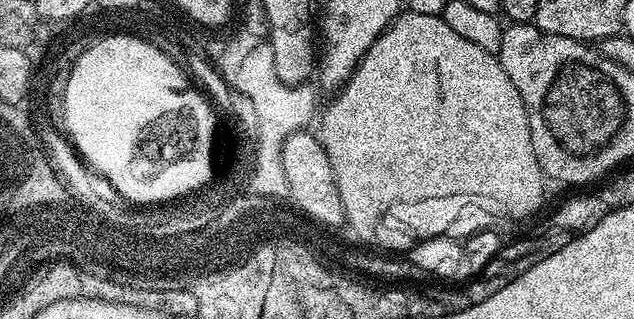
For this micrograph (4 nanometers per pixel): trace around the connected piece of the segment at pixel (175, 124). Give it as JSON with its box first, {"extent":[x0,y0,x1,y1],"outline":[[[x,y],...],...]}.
{"extent":[66,38,212,205],"outline":[[[116,38],[109,44],[98,45],[95,50],[87,49],[74,60],[69,75],[72,78],[72,84],[68,84],[66,123],[74,133],[71,143],[76,151],[87,155],[93,172],[101,171],[105,174],[105,179],[124,200],[135,205],[139,200],[160,200],[160,196],[176,196],[176,192],[184,192],[184,188],[196,188],[196,184],[200,184],[200,180],[208,176],[208,144],[212,144],[212,116],[208,116],[208,108],[200,104],[198,93],[187,82],[180,80],[180,68],[168,66],[164,55],[160,52],[152,52],[152,48],[148,48],[148,40]]]}

